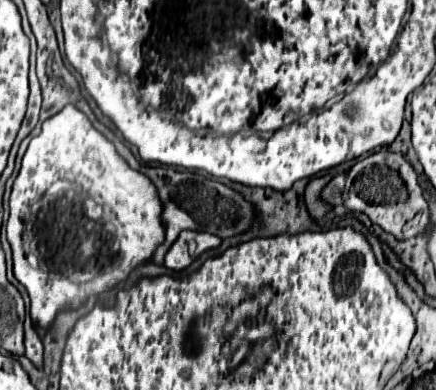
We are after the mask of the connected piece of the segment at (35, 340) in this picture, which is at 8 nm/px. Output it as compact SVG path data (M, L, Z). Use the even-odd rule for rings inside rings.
M25 319L25 357L29 357L33 361L33 365L37 369L41 369L41 361L43 361L43 343L31 323L31 319Z

